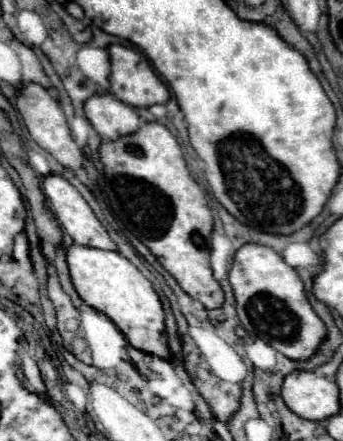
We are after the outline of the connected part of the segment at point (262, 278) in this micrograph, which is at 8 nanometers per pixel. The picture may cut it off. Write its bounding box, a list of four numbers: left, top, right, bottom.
[229,245,327,361]

